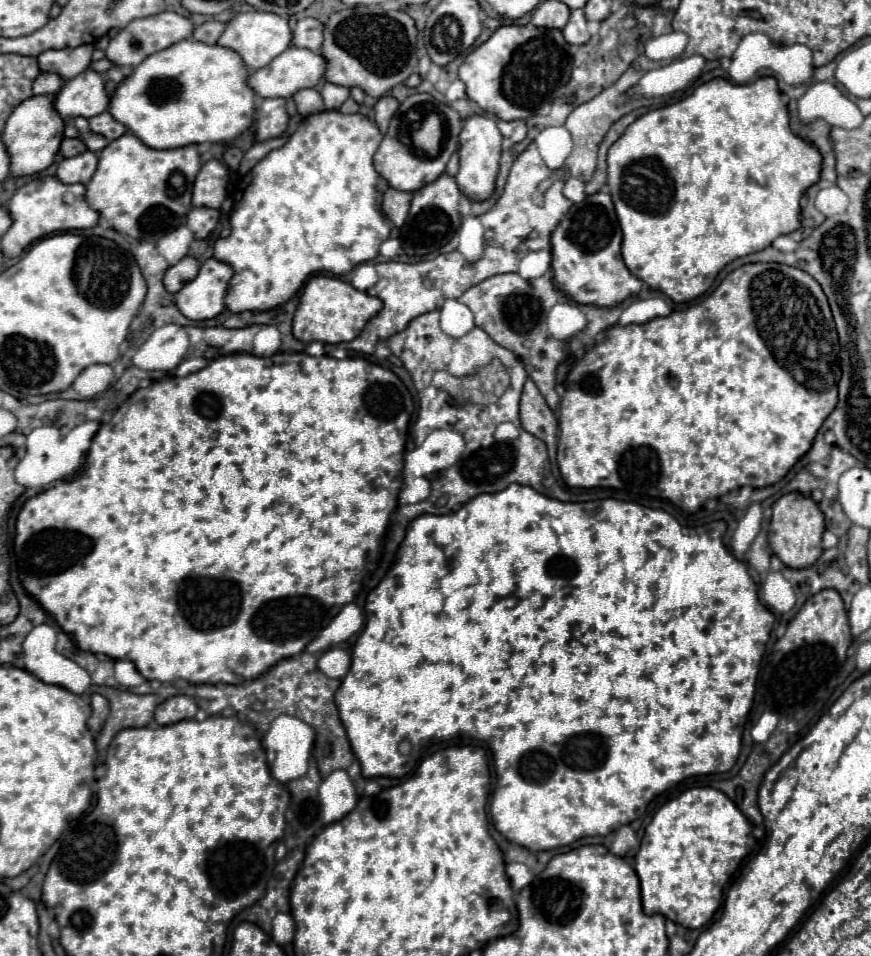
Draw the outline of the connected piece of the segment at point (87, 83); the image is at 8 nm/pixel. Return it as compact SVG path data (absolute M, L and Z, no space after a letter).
M87 69L77 77L65 81L61 91L55 97L55 111L65 119L71 121L75 117L95 117L103 113L109 105L109 95L105 93L105 79Z

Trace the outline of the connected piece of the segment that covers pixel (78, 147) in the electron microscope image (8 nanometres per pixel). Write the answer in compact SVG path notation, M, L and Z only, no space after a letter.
M63 139L61 141L61 145L59 145L59 153L63 155L63 157L75 157L75 155L79 155L79 153L83 153L87 147L83 145L83 141L81 139Z

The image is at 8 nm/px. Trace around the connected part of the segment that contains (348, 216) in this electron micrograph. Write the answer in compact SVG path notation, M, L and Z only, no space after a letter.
M319 111L319 113L313 113L313 115L307 115L297 131L289 137L289 141L271 151L265 159L261 159L247 175L239 177L237 185L235 185L235 193L233 193L233 199L235 199L235 207L233 207L233 213L231 213L231 235L227 239L217 239L215 243L215 253L213 257L219 259L219 261L225 261L233 267L235 275L229 283L229 291L225 295L225 303L227 307L233 311L233 313L243 313L243 311L265 311L265 309L273 309L281 303L285 303L287 299L291 299L299 289L301 285L307 281L309 275L317 273L317 271L329 271L329 273L335 273L335 275L345 275L349 273L355 265L363 263L363 261L371 261L377 257L379 253L379 245L389 237L389 231L391 231L391 221L387 219L387 215L383 213L381 209L381 201L383 201L383 191L387 189L387 181L375 171L373 167L373 153L375 149L379 147L383 139L383 133L379 131L379 127L365 115L361 113L355 113L355 115L343 115L341 111Z

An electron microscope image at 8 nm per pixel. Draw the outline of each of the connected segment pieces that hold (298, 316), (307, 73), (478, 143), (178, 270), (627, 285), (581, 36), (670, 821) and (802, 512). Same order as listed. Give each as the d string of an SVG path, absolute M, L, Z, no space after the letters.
M315 275L307 281L299 305L293 317L293 335L295 339L303 343L311 341L321 341L321 343L343 343L355 339L361 331L363 325L383 307L383 303L365 293L355 289L351 283L345 283L337 277L327 277L327 275Z
M289 47L285 49L279 57L275 57L269 67L265 69L257 69L249 75L247 85L255 91L255 95L259 97L293 97L297 91L307 89L307 87L315 87L321 77L325 73L325 61L321 57L321 53L311 53L309 49L297 49L297 47Z
M489 113L467 117L465 127L461 129L459 141L461 141L461 147L459 147L459 173L455 177L457 185L467 197L471 197L471 199L479 197L479 201L481 201L483 197L491 195L491 189L495 187L497 171L499 171L503 135L497 127L497 119Z
M183 257L179 263L171 265L167 271L165 271L165 289L171 291L171 293L177 293L187 281L193 281L199 273L199 263L197 259L193 257Z
M595 193L573 205L551 235L553 277L571 299L585 305L615 307L627 297L635 297L643 281L637 279L621 257L621 227L609 193Z
M573 9L569 23L563 27L563 35L571 45L583 45L589 41L589 31L587 31L587 19L583 9Z
M713 787L683 791L655 813L635 857L645 913L661 913L689 929L703 927L721 905L725 887L735 879L753 845L747 817L725 793Z
M791 491L779 497L773 503L773 515L769 525L769 545L773 553L783 561L783 565L791 565L793 569L801 569L803 565L813 565L823 553L821 535L825 531L825 515L819 505L811 499L811 495Z

